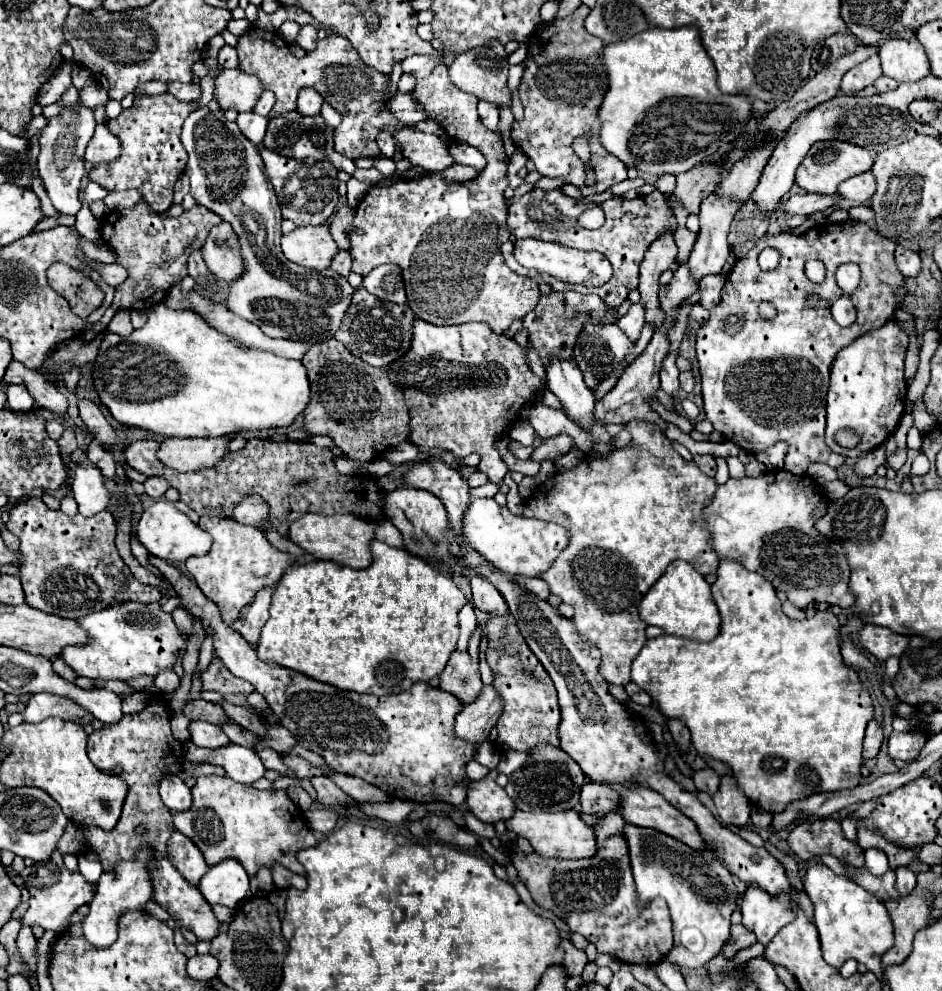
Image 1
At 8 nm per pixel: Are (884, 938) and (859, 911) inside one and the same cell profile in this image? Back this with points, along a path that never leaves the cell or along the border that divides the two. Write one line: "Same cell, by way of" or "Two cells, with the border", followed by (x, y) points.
Same cell, by way of (866, 932)

